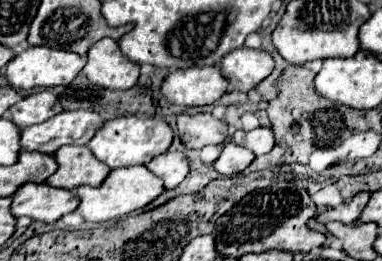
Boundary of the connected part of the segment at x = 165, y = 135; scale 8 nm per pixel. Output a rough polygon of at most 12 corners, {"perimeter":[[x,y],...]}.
{"perimeter":[[160,118],[108,120],[88,142],[112,170],[148,164],[172,144]]}

